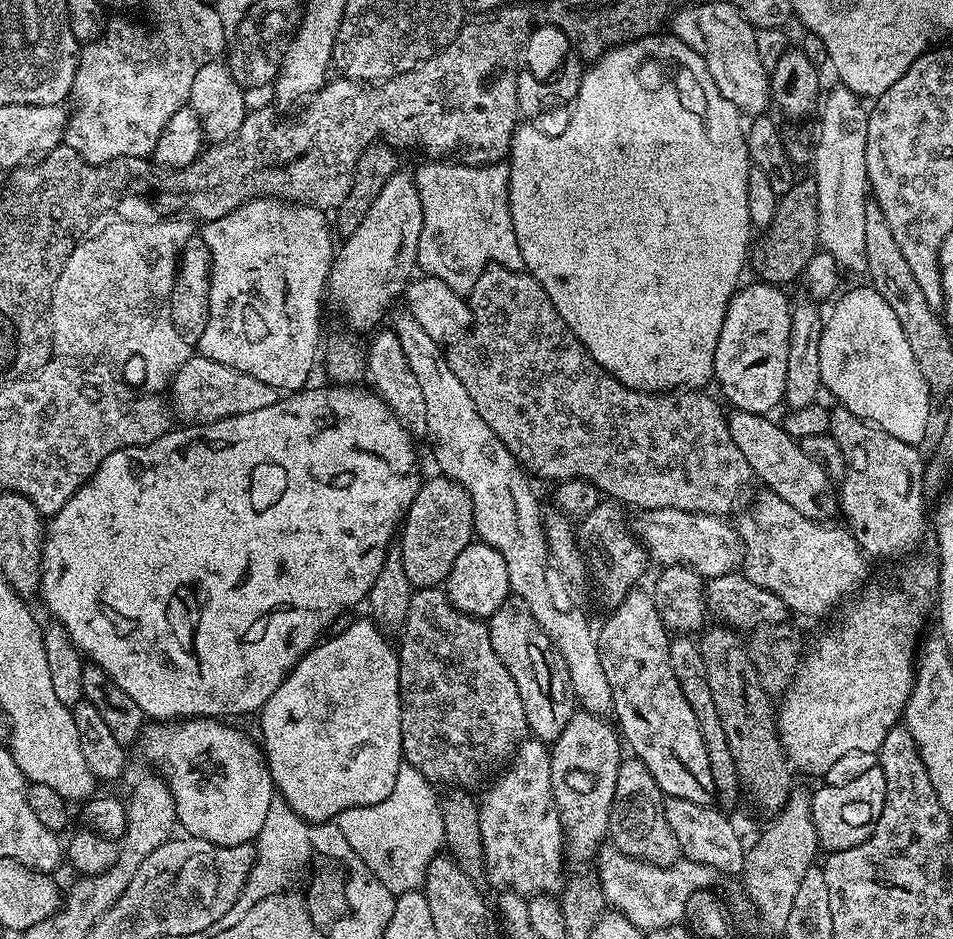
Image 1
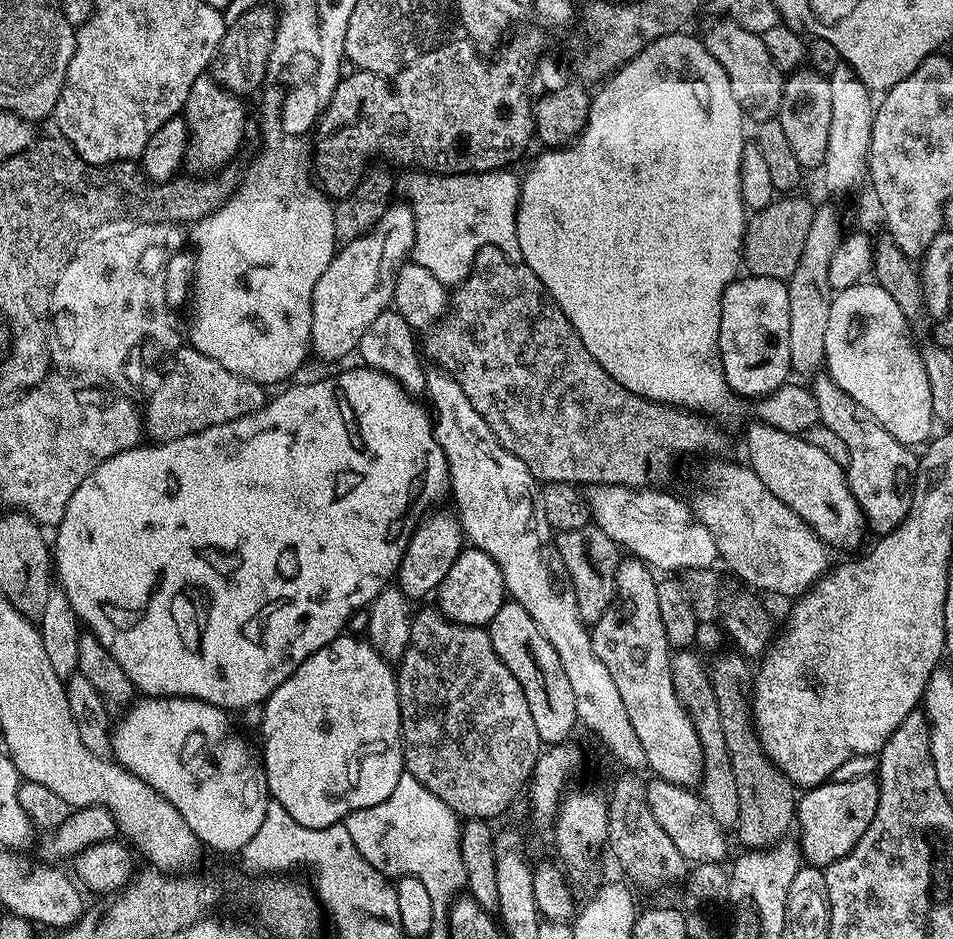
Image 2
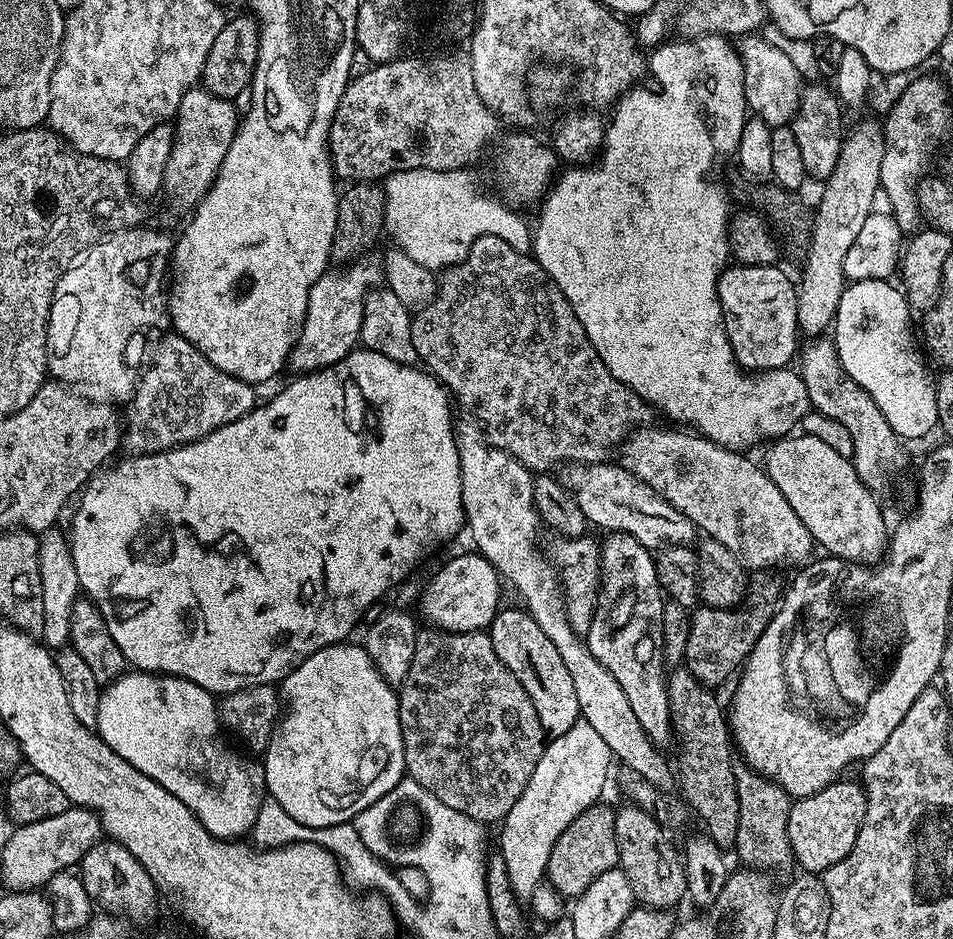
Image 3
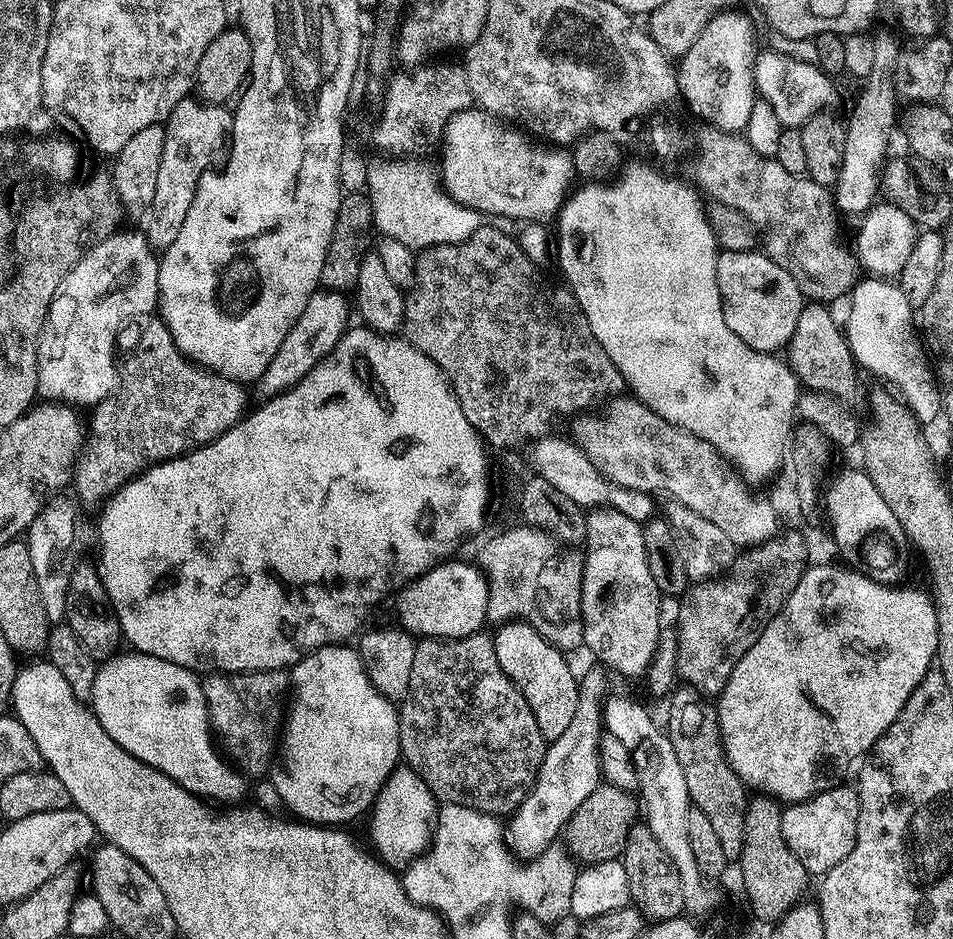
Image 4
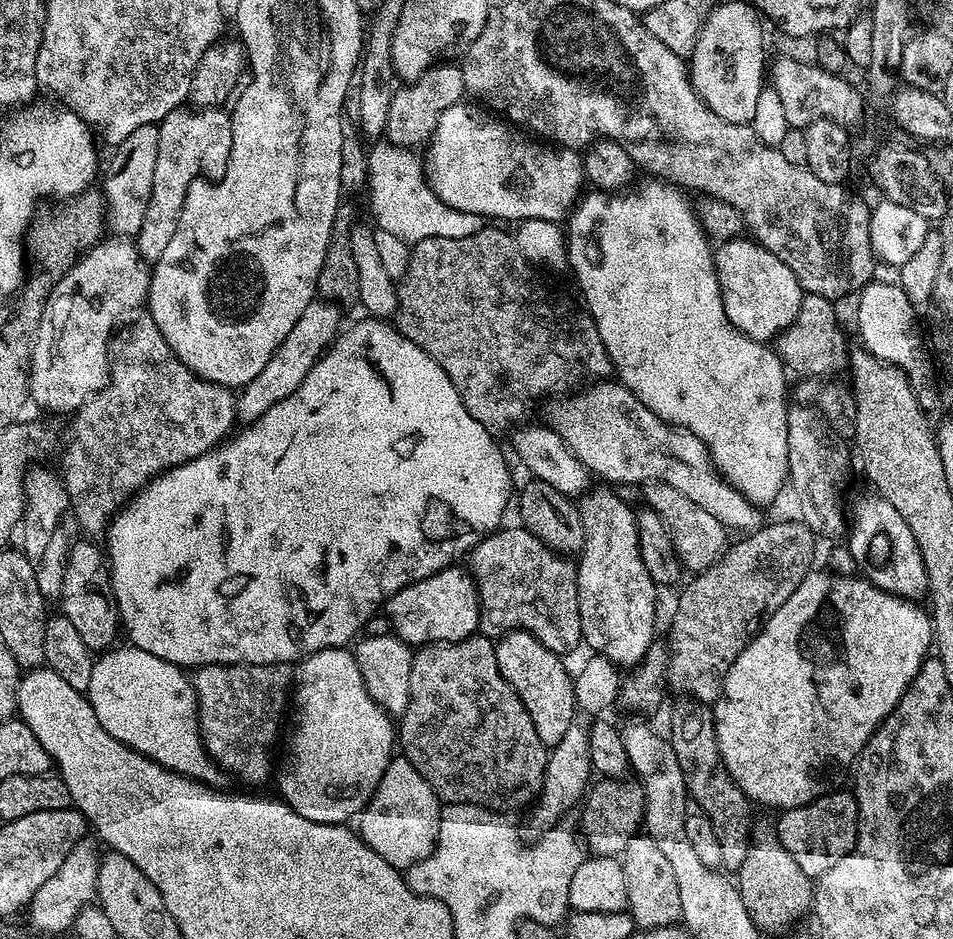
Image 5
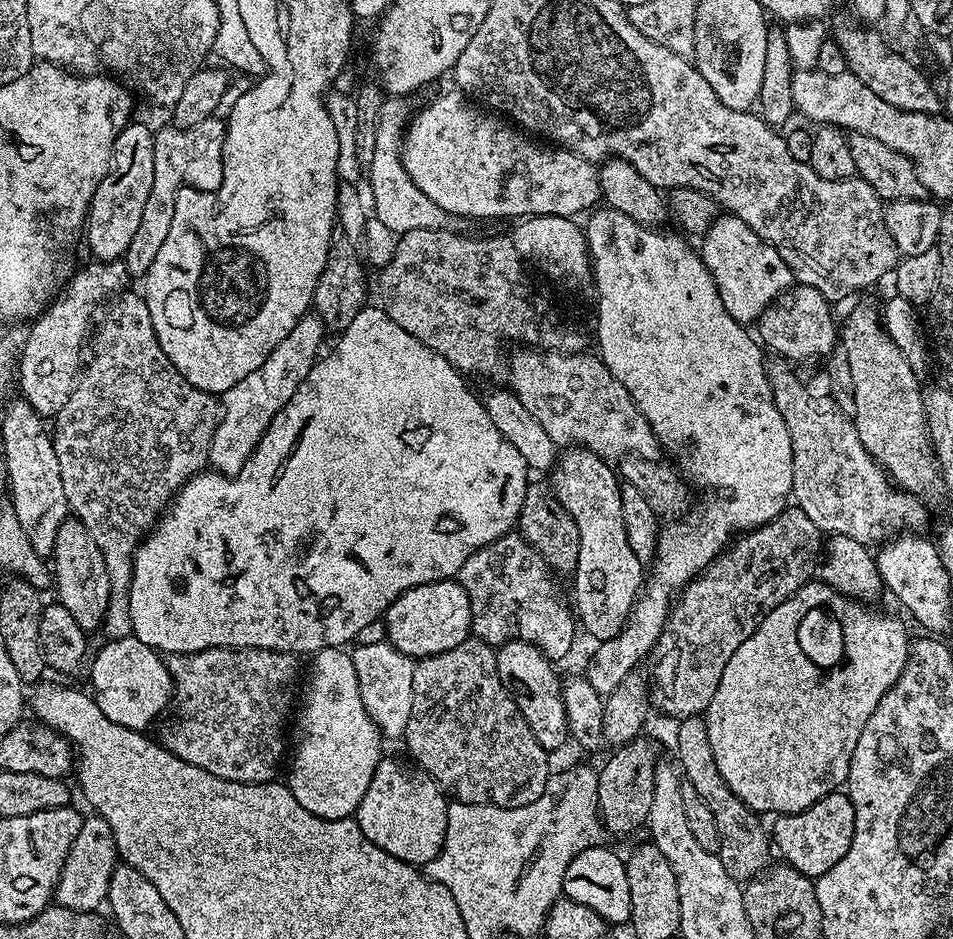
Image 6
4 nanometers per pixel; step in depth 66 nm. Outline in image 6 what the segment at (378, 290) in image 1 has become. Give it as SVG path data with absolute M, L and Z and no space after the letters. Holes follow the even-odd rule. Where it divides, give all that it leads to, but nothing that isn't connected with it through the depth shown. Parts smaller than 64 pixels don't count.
M309 314L304 316L270 350L270 358L258 366L258 370L253 370L251 374L246 374L238 386L230 386L230 390L222 393L222 411L220 421L214 430L212 445L208 451L208 459L211 467L225 478L231 478L246 466L250 454L258 446L262 434L274 422L274 418L294 398L294 390L298 390L300 383L310 374L310 370L316 365L318 357L321 355L320 343L326 337L326 329L319 316Z

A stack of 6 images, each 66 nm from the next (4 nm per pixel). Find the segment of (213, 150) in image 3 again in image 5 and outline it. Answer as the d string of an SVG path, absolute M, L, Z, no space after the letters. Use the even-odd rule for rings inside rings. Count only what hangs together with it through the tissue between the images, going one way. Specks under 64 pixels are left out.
M181 106L173 110L158 127L158 163L154 165L154 187L150 190L150 206L146 206L146 218L142 230L134 237L134 243L141 258L155 262L162 258L166 246L178 230L178 218L182 218L182 206L192 184L197 183L200 167L208 156L208 151L216 144L220 135L231 133L232 118L220 108L202 108L187 112Z

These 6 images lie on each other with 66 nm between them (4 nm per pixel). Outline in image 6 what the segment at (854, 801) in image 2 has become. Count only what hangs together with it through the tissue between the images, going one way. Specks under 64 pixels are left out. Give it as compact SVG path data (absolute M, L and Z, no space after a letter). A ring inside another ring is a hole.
M843 791L831 792L823 796L814 806L801 812L786 812L775 817L770 824L770 840L780 851L780 856L787 867L798 870L804 876L817 877L826 874L830 866L846 858L850 842L854 838L854 806Z

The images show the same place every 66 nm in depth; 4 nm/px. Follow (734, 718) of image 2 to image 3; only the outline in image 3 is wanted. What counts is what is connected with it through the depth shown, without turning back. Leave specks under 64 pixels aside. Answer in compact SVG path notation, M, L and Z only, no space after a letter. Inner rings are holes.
M745 762L733 763L734 782L738 790L738 834L734 852L740 855L740 864L757 870L784 868L793 863L788 815L793 797L782 786L758 773Z

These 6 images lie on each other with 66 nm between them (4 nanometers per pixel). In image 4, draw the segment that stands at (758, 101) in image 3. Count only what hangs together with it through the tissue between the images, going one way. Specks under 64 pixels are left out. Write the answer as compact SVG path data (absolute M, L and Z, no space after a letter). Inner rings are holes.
M775 50L761 51L757 55L754 78L759 99L770 105L774 114L778 114L781 129L799 129L815 112L827 109L828 103L836 96L835 90L832 89L833 81L815 64L798 62Z

